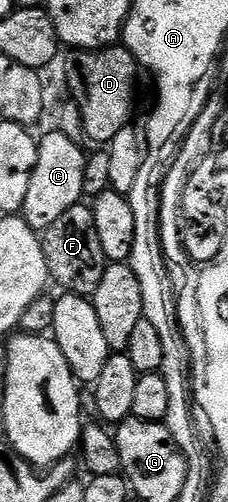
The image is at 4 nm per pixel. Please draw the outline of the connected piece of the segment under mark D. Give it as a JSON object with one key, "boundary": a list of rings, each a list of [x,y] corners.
{"boundary":[[[122,44],[107,46],[105,50],[75,50],[67,55],[66,82],[74,97],[73,105],[82,113],[86,137],[97,144],[109,144],[120,128],[131,125],[134,101],[138,98],[138,61]]]}

